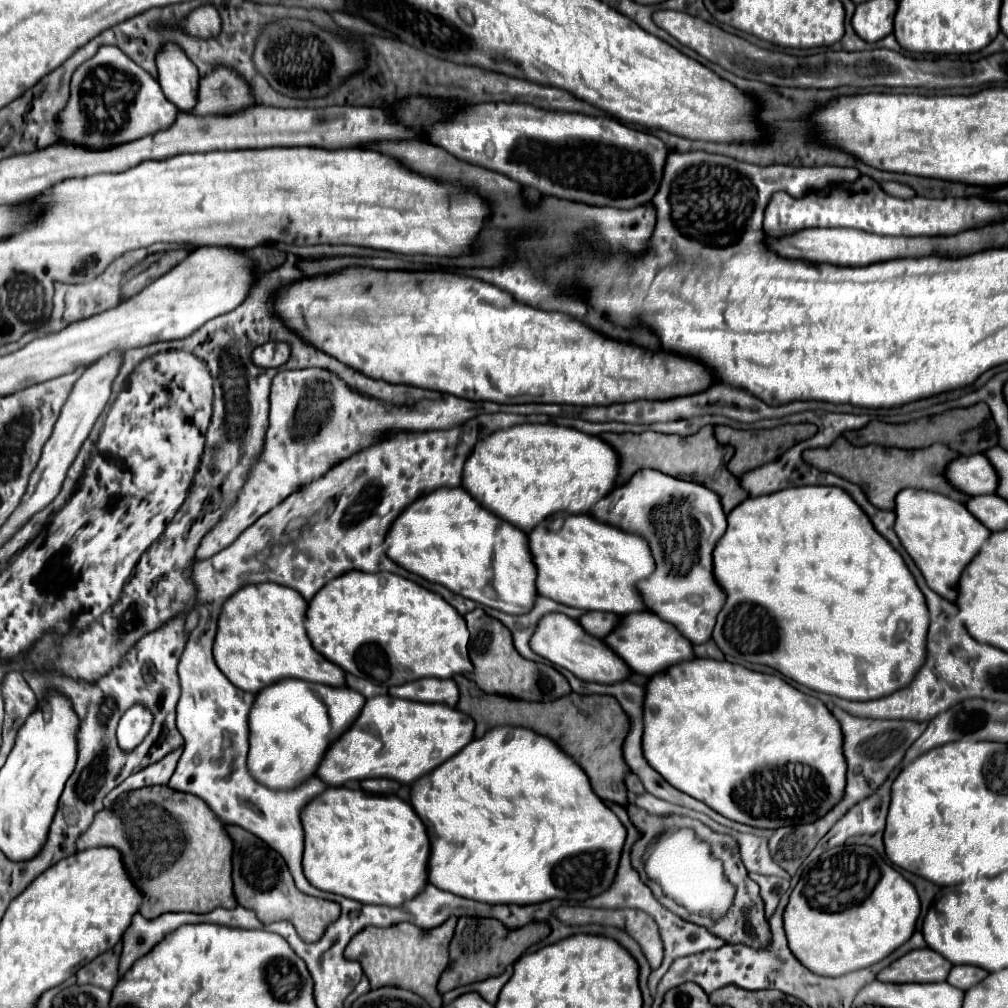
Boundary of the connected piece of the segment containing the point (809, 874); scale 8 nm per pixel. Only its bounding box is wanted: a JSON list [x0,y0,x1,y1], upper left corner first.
[782,844,920,976]

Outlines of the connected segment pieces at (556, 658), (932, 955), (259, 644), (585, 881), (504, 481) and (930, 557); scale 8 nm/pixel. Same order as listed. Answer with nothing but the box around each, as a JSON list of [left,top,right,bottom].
[[530,612,630,684],[876,948,952,982],[214,582,344,694],[410,726,626,904],[462,424,614,532],[894,488,990,602]]

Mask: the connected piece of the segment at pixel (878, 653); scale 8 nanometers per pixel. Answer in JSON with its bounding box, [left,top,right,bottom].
[714,486,928,700]

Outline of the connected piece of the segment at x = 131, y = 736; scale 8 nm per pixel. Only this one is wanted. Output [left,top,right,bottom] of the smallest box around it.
[118,706,152,752]

